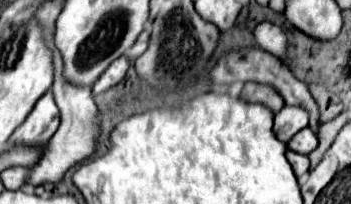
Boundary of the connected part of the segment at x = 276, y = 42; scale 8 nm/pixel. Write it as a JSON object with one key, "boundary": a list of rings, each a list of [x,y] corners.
{"boundary":[[[259,22],[257,26],[255,26],[255,40],[257,40],[257,44],[265,50],[265,52],[271,52],[271,54],[275,54],[275,56],[283,56],[285,54],[285,48],[287,48],[287,34],[279,28],[279,26],[275,26],[275,24],[271,24],[271,22]]]}

